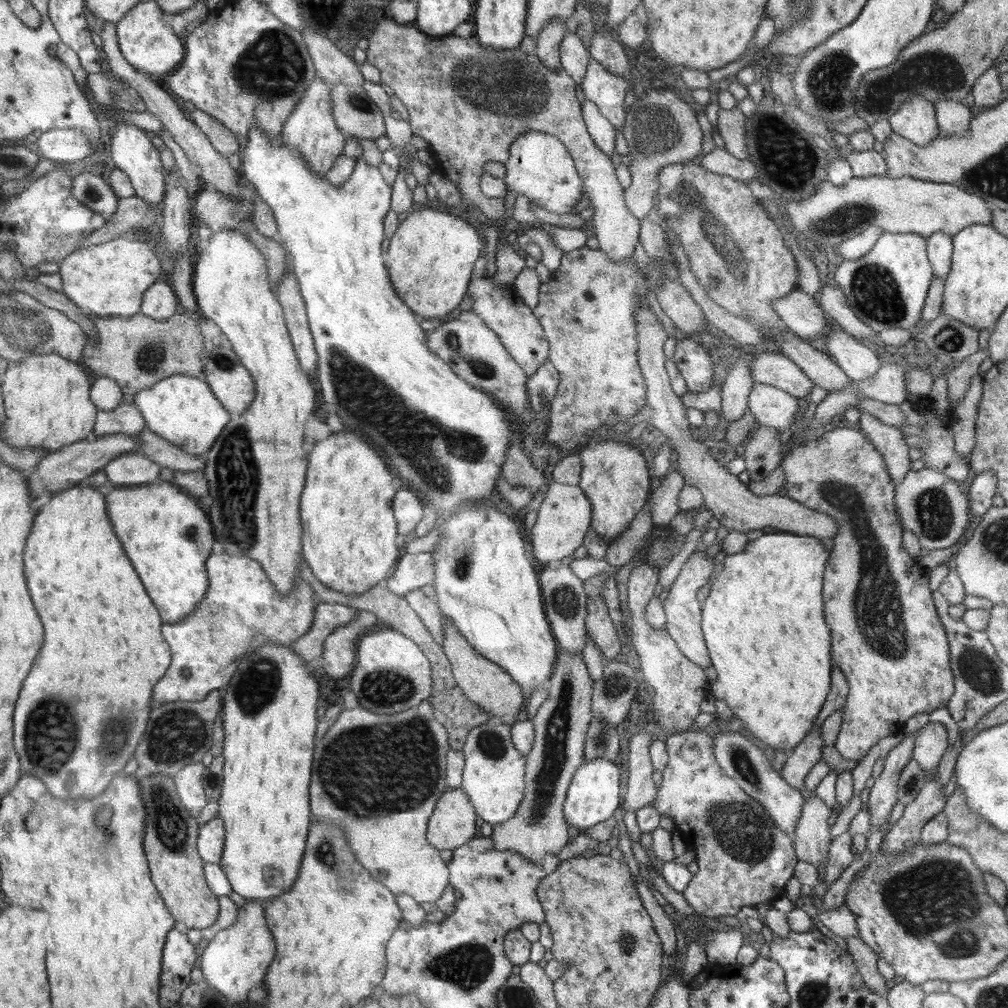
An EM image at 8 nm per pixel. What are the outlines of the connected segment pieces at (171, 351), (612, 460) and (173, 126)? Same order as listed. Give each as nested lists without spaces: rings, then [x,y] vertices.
[[[195,310],[195,312],[186,311],[182,314],[176,313],[173,314],[170,318],[168,318],[168,320],[162,321],[154,320],[153,318],[142,314],[141,312],[138,312],[129,317],[99,317],[96,316],[94,313],[88,313],[88,315],[92,319],[92,322],[94,322],[94,326],[97,328],[97,343],[95,343],[92,339],[88,338],[88,334],[86,334],[87,345],[85,346],[84,353],[81,354],[78,362],[84,365],[86,370],[91,374],[93,378],[100,376],[113,378],[118,383],[118,386],[121,388],[123,394],[138,394],[138,392],[140,392],[142,389],[150,388],[151,386],[154,386],[154,384],[156,384],[156,382],[158,382],[160,379],[172,376],[174,373],[186,374],[198,378],[202,374],[203,366],[205,365],[204,355],[202,353],[204,348],[204,337],[202,336],[202,332],[200,331],[199,323],[204,317],[200,314],[198,310]]]
[[[611,436],[606,441],[587,443],[579,455],[581,474],[578,486],[586,494],[592,508],[590,531],[610,545],[620,538],[622,532],[628,530],[652,492],[647,459],[636,447],[613,441]]]
[[[104,22],[100,36],[103,42],[102,50],[106,53],[110,64],[110,72],[118,75],[121,81],[126,82],[126,84],[138,92],[140,98],[145,102],[146,111],[157,116],[165,126],[165,129],[172,134],[172,138],[176,141],[176,144],[186,153],[191,166],[198,171],[200,180],[207,185],[208,189],[222,192],[224,196],[229,196],[230,198],[242,199],[243,194],[241,193],[241,186],[238,185],[237,179],[239,175],[229,165],[228,158],[222,157],[208,141],[207,136],[190,118],[184,116],[184,112],[178,107],[174,98],[162,88],[156,78],[137,71],[129,64],[120,51],[114,23]]]

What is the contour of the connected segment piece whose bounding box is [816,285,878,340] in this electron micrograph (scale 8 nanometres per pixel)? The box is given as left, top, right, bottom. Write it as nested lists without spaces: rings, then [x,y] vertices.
[[[831,285],[824,286],[822,291],[817,294],[816,299],[820,308],[830,318],[832,323],[839,324],[842,329],[855,336],[857,340],[861,338],[866,339],[867,336],[872,336],[872,334],[878,336],[878,332],[875,332],[873,328],[864,324],[852,312],[847,301],[847,296],[839,287],[835,288]]]

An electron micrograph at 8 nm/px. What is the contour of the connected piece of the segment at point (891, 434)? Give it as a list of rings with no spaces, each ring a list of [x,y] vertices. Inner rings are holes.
[[[866,411],[860,413],[862,433],[882,455],[892,482],[899,485],[910,470],[911,463],[908,455],[910,448],[906,445],[900,429],[880,422]]]

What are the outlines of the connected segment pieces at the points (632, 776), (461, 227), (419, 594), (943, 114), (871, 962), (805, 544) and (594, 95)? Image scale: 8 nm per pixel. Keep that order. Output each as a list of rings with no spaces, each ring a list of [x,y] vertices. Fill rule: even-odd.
[[[641,728],[629,742],[628,756],[623,762],[628,767],[628,791],[624,796],[624,810],[637,811],[657,799],[657,788],[652,781],[654,768],[649,748],[652,739],[645,728]]]
[[[430,203],[420,206],[399,222],[397,231],[390,237],[384,255],[390,283],[419,320],[444,319],[464,300],[483,244],[482,235],[460,217],[438,211]]]
[[[416,589],[408,592],[405,596],[410,608],[418,614],[424,626],[432,633],[432,636],[441,646],[443,643],[444,620],[440,616],[438,605],[424,594],[422,589]]]
[[[938,99],[934,105],[938,126],[943,135],[966,136],[971,128],[970,107],[954,99]]]
[[[847,936],[844,939],[848,947],[847,951],[852,956],[854,966],[866,987],[880,997],[886,997],[889,990],[886,987],[887,978],[882,977],[877,970],[876,953],[858,936]]]
[[[767,530],[760,538],[750,540],[744,552],[728,555],[724,558],[724,568],[717,571],[711,580],[711,588],[702,604],[701,630],[709,650],[712,666],[717,672],[717,679],[711,684],[711,694],[718,700],[724,700],[731,711],[741,720],[743,731],[750,731],[752,738],[759,738],[762,743],[775,750],[790,752],[810,732],[823,702],[831,689],[832,655],[830,630],[824,620],[824,598],[822,598],[823,576],[828,563],[828,543],[813,537],[802,537],[788,532]]]
[[[590,58],[581,87],[585,98],[597,104],[602,116],[614,125],[615,130],[622,133],[627,115],[624,112],[624,98],[632,89],[630,82],[612,75],[610,70],[604,69],[598,61]]]

